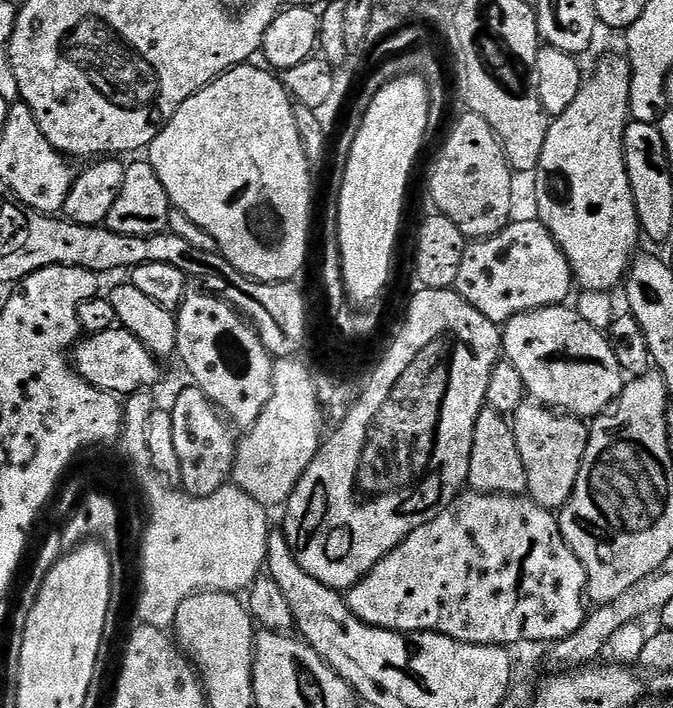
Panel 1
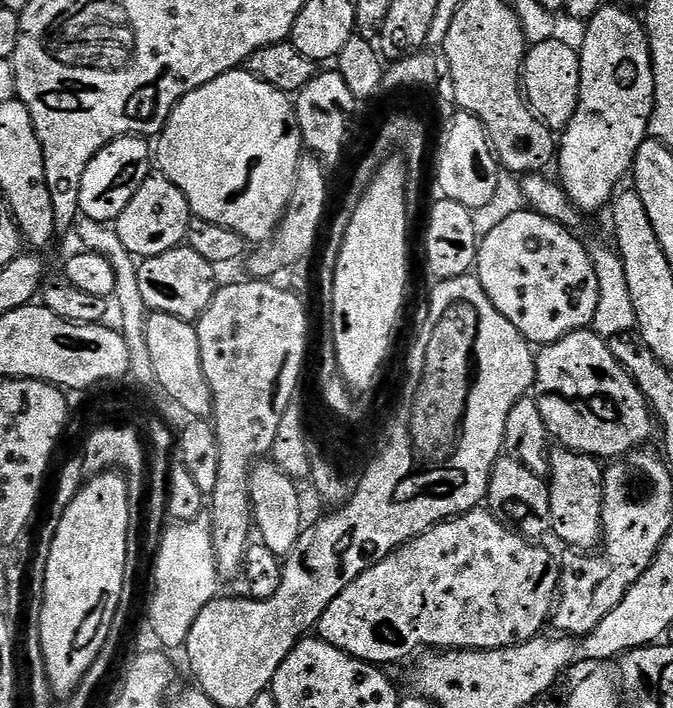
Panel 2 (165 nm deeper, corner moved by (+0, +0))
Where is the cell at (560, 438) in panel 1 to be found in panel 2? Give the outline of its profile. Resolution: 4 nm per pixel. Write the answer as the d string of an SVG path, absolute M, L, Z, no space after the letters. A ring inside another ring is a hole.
M563 446L557 447L548 458L550 473L550 510L555 524L554 536L565 540L572 550L592 550L601 543L602 498L604 497L604 468L595 456L583 456Z

